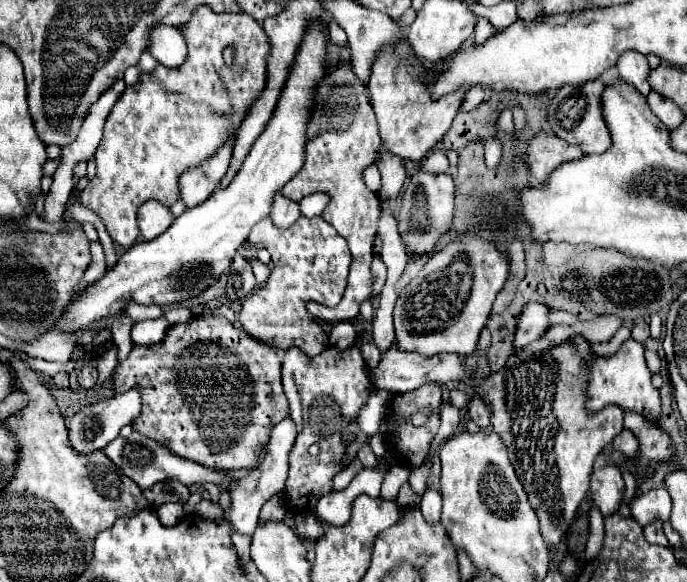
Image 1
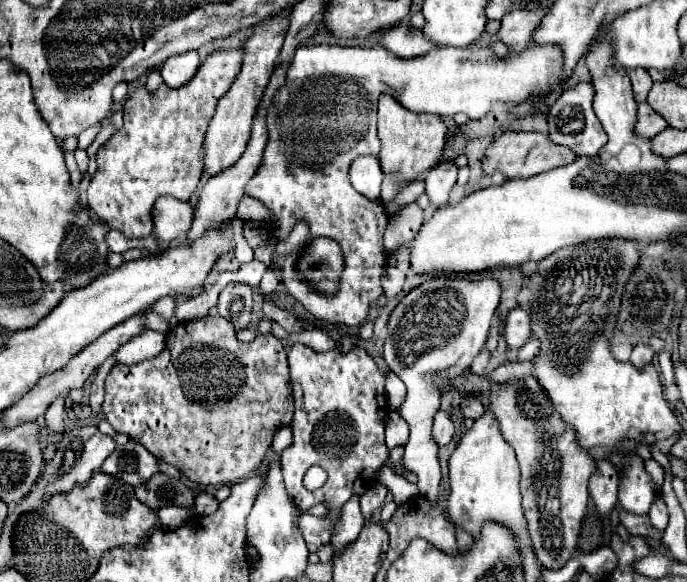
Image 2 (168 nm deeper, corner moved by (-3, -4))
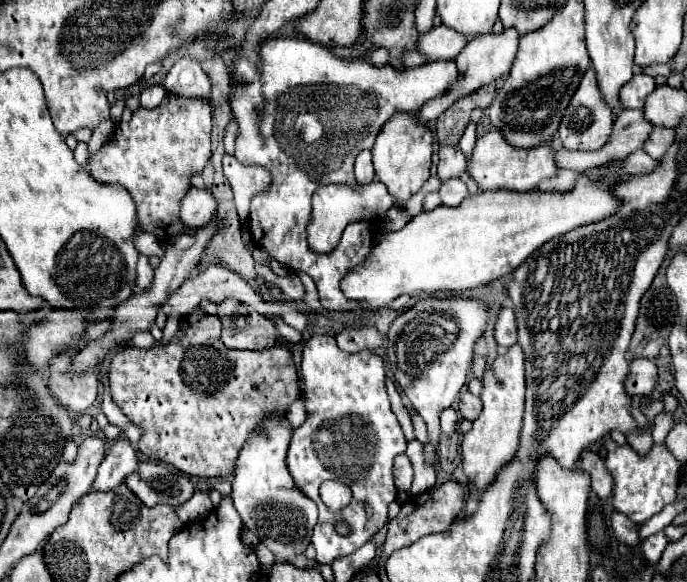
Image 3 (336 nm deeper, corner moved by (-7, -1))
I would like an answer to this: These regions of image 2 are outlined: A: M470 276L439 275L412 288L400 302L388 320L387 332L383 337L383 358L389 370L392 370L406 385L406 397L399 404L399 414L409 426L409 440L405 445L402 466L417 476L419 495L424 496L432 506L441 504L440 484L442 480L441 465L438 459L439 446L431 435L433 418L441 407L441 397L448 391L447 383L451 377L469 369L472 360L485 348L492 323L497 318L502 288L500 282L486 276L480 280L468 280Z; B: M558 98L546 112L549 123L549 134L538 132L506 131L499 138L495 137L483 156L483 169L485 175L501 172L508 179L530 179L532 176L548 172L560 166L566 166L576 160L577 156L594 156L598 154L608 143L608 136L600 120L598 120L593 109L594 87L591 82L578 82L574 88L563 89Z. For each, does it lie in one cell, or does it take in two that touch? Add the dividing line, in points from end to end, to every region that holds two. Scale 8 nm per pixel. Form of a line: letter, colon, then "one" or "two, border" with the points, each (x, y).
A: one
B: two, border (549, 134), (549, 137), (555, 143), (566, 145), (577, 155)

